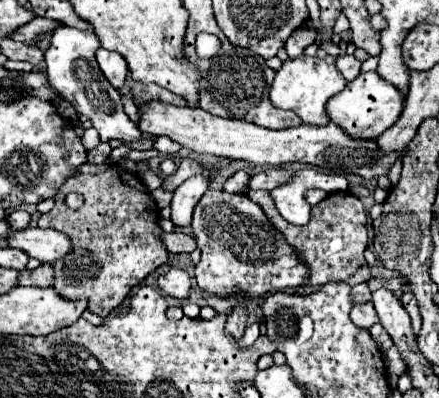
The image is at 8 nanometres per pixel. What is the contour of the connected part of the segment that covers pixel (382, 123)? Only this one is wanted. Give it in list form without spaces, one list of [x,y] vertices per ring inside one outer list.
[[[377,71],[361,73],[357,79],[345,85],[339,95],[333,95],[327,103],[327,113],[333,123],[343,127],[347,133],[355,135],[357,139],[373,139],[387,131],[401,115],[405,107],[405,93],[397,89],[393,83],[379,77]]]

